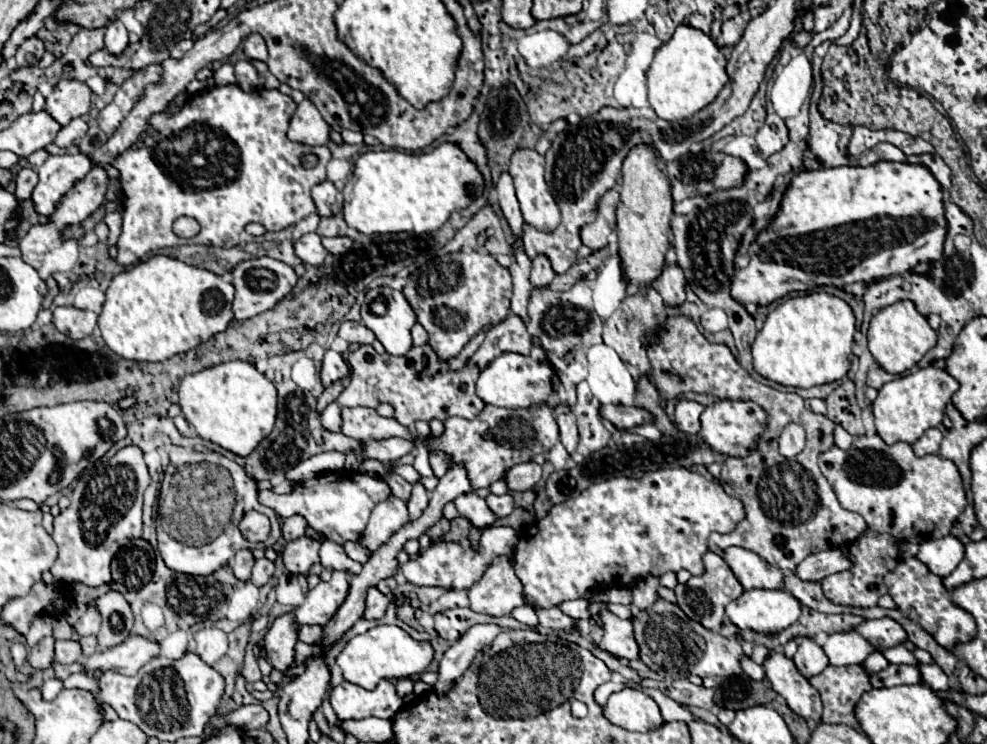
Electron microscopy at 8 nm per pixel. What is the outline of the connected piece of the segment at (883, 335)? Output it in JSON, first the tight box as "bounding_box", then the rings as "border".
{"bounding_box":[868,300,938,374],"border":[[[910,300],[882,308],[878,314],[872,316],[868,328],[868,348],[874,360],[890,374],[902,374],[910,370],[936,344],[936,340],[938,334],[930,328],[928,320],[916,310],[916,306]]]}

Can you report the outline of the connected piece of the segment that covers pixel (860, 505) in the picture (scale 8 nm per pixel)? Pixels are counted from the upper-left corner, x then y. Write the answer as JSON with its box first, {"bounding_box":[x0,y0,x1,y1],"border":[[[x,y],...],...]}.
{"bounding_box":[818,434,966,544],"border":[[[878,434],[872,436],[856,436],[852,446],[848,450],[840,450],[838,446],[832,446],[830,450],[822,452],[818,456],[818,466],[822,474],[828,478],[830,486],[834,488],[840,504],[850,510],[860,514],[868,528],[872,528],[878,534],[892,534],[900,542],[914,542],[920,544],[924,540],[940,538],[950,534],[950,526],[956,522],[958,514],[966,506],[966,492],[962,488],[962,480],[958,474],[958,468],[942,458],[942,456],[916,456],[912,452],[912,446],[906,442],[896,442],[888,446]]]}

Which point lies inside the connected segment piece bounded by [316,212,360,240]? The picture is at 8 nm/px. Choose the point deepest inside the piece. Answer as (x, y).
(334, 226)

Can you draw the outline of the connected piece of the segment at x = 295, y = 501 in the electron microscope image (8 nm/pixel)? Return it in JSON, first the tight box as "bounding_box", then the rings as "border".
{"bounding_box":[258,472,390,544],"border":[[[332,472],[332,474],[324,474],[318,478],[312,478],[308,482],[298,484],[290,494],[274,494],[272,490],[262,490],[258,494],[258,500],[264,506],[270,506],[272,510],[278,512],[278,516],[288,518],[294,514],[302,514],[306,518],[306,522],[320,532],[324,538],[344,544],[350,540],[360,540],[370,512],[372,508],[382,502],[382,498],[390,496],[390,486],[386,484],[384,478],[378,476],[368,476],[362,472]]]}

